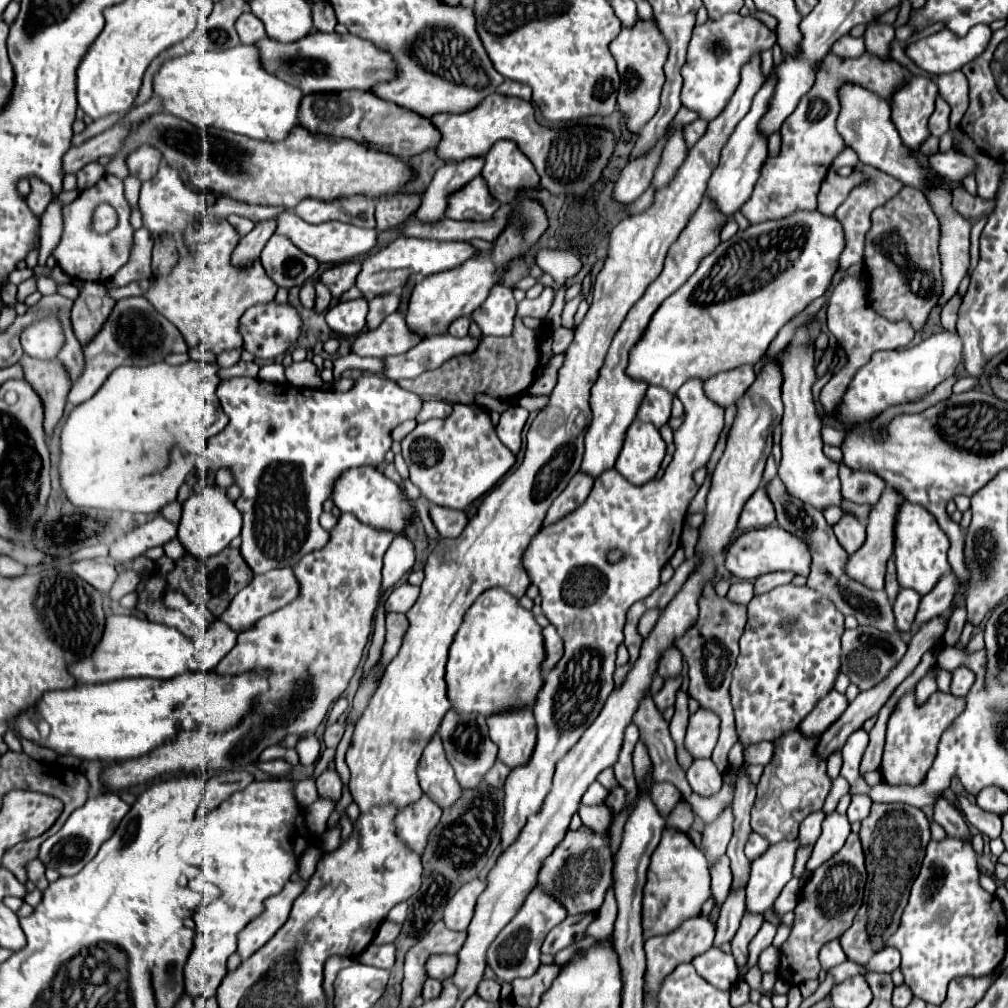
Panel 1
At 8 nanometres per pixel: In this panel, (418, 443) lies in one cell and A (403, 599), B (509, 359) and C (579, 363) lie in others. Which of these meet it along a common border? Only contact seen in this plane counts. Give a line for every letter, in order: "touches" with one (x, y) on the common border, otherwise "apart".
A: apart
B: touches (463, 403)
C: touches (492, 488)

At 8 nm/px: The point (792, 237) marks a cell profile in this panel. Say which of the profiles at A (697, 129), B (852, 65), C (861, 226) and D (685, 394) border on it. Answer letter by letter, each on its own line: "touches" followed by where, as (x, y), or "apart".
A: apart
B: touches (784, 217)
C: touches (844, 239)
D: touches (688, 380)

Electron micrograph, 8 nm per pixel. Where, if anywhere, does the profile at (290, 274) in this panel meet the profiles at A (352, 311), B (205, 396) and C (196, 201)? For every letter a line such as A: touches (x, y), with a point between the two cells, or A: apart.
A: apart
B: apart
C: touches (267, 273)

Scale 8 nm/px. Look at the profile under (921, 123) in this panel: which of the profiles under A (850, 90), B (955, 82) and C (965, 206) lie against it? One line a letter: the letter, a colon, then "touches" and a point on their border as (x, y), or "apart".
A: touches (897, 129)
B: touches (937, 86)
C: apart

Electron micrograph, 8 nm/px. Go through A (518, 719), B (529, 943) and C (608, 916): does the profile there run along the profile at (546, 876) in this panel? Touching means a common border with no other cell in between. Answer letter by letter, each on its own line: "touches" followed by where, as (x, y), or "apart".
A: apart
B: touches (555, 898)
C: touches (604, 898)

